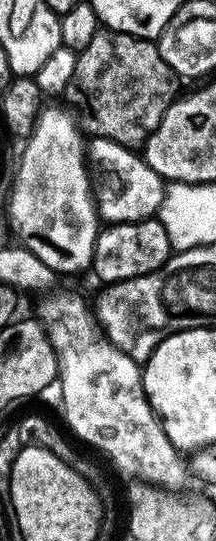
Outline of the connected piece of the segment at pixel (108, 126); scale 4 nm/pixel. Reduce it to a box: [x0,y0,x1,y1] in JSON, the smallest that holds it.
[65,28,177,147]

